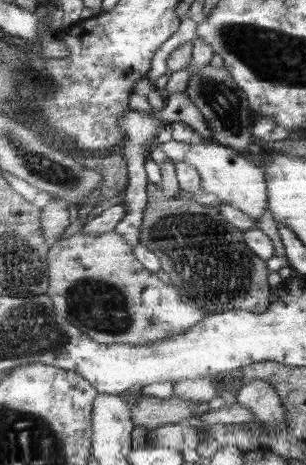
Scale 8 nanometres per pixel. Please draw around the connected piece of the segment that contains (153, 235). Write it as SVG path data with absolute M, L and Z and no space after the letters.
M158 183L148 184L148 205L140 242L148 246L159 258L162 268L169 272L171 284L179 288L204 314L227 312L231 309L265 312L270 306L269 286L265 282L265 262L244 243L244 234L221 217L219 209L208 203L195 202L188 196L166 197Z

